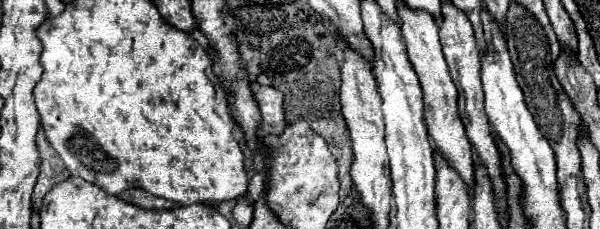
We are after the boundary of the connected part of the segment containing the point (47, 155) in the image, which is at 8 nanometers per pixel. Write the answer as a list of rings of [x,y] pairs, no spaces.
[[[42,127],[38,129],[38,137],[36,137],[36,145],[38,145],[38,153],[40,153],[40,175],[34,187],[34,195],[32,195],[32,203],[34,209],[40,209],[42,205],[42,197],[60,181],[68,179],[70,173],[66,171],[62,159],[56,155],[56,151],[52,149],[52,145],[48,143],[48,139],[44,137]]]

